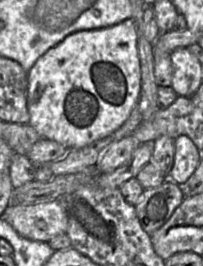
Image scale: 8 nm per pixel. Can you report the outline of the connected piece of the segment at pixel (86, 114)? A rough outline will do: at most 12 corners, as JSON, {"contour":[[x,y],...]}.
{"contour":[[135,21],[75,32],[27,72],[28,124],[68,149],[141,92]]}

